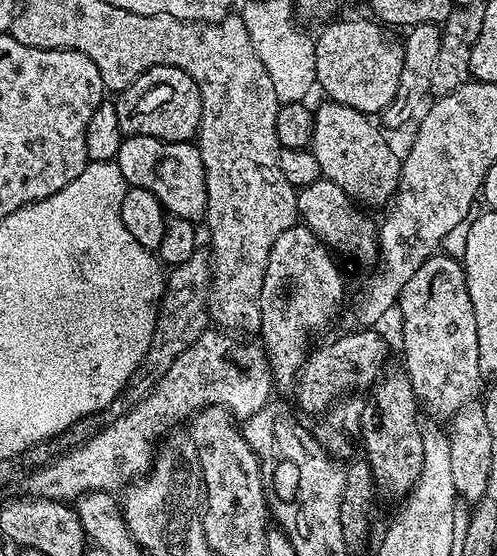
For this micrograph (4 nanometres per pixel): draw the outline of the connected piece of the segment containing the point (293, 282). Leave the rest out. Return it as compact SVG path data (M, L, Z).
M295 223L276 239L258 300L262 316L260 331L292 331L292 341L298 347L304 335L313 338L317 329L324 328L337 315L342 301L342 273L333 256L335 254L305 223Z

